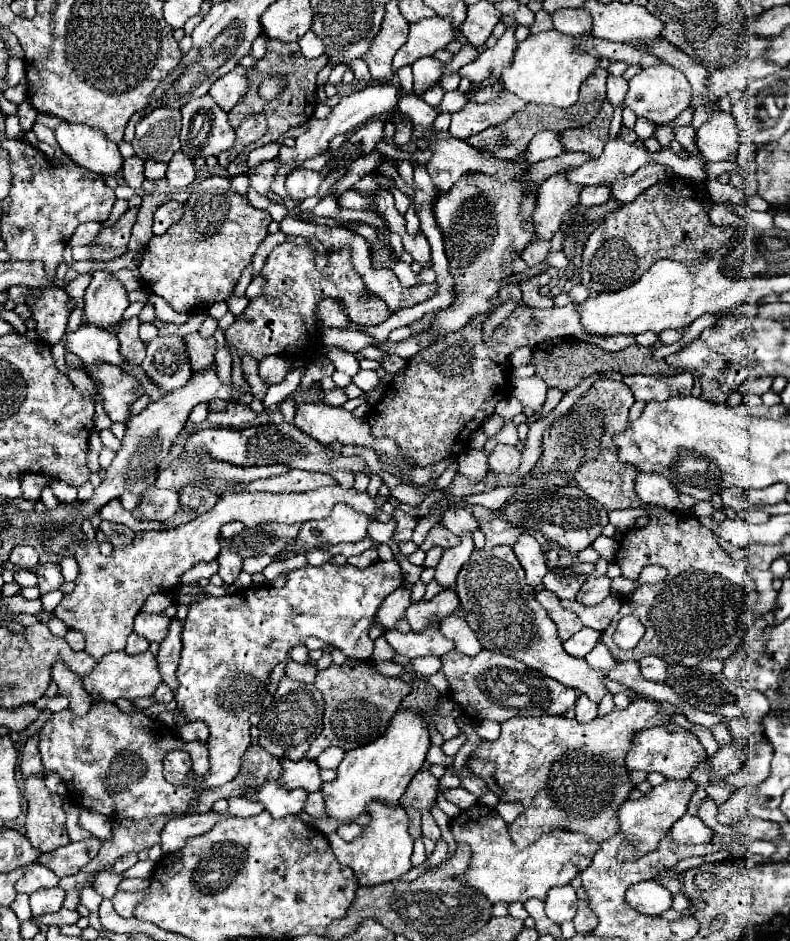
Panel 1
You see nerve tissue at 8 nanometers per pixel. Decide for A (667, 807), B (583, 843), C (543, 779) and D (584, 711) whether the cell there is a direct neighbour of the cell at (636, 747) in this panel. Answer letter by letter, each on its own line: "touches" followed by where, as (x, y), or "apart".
A: touches (677, 779)
B: apart
C: touches (633, 736)
D: apart

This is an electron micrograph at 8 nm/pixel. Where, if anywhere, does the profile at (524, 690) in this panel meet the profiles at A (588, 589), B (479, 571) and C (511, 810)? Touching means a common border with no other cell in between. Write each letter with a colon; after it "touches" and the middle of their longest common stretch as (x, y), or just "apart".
A: apart
B: touches (531, 668)
C: apart

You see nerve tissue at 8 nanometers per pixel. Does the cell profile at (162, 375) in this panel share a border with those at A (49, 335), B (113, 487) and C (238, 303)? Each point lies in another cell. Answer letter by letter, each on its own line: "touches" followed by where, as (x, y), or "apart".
A: apart
B: touches (182, 386)
C: apart

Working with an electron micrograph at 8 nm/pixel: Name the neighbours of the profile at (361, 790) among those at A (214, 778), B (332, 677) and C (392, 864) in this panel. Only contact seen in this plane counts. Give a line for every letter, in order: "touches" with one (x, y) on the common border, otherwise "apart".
A: apart
B: touches (378, 737)
C: touches (382, 802)

